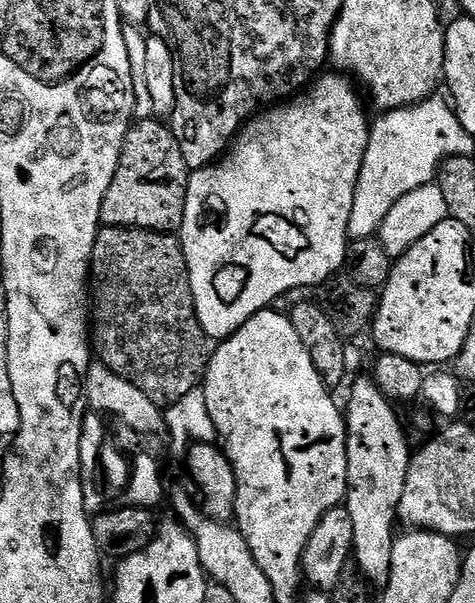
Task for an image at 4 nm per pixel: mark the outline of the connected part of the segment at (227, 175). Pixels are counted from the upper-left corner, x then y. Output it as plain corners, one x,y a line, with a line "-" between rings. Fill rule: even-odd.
320,75
318,77
318,80
320,79
319,88
312,87
288,99
285,106
275,106
270,110
260,111
258,115
243,125
226,155
205,168
194,169
187,177
187,197
185,198
181,243
187,259
189,282
192,284
192,298
195,301
197,318
209,337
232,336
250,316
256,316
258,312
274,305
271,303
278,296
283,296
286,292
293,291
294,288
313,287
314,289
316,286
322,286
338,273
335,272
338,268
340,271
347,263
349,214
353,214
353,194
357,190
357,178
361,174
361,162
365,158
371,129
369,119
367,120
366,114
363,113
363,104
359,101
358,94
355,93
356,85
346,75
334,75

